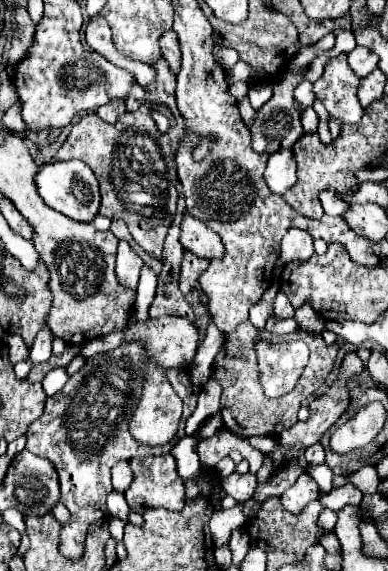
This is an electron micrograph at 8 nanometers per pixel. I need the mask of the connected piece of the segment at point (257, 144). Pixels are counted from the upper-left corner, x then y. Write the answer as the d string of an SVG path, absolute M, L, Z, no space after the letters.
M308 67L296 71L296 73L288 73L288 75L280 75L276 81L274 81L274 95L272 99L256 111L256 119L250 127L250 135L252 135L252 149L256 153L276 153L280 149L290 149L302 135L304 135L304 129L302 129L302 123L300 123L300 111L294 107L296 99L294 99L294 89L296 85L306 77L308 73Z

